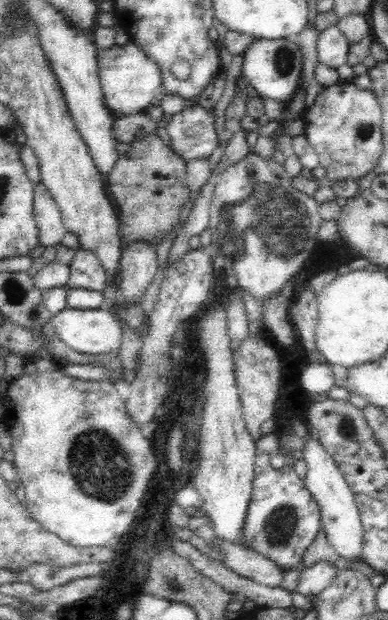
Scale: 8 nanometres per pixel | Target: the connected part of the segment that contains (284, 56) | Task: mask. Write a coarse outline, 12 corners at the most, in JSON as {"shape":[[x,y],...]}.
{"shape":[[256,38],[242,76],[257,96],[289,105],[300,89],[294,39]]}

